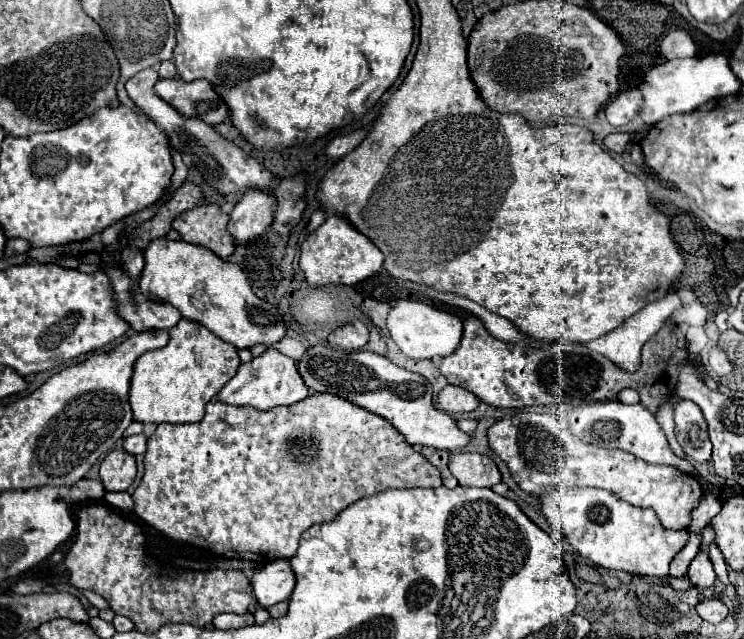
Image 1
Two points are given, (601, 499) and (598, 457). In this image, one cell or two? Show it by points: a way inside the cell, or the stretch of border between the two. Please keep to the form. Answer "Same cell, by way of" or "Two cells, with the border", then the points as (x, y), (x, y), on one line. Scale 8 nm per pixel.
Two cells, with the border (546, 493), (555, 490), (557, 487), (590, 487), (608, 490), (608, 492), (615, 494), (618, 498), (629, 502), (632, 506), (651, 508), (655, 512)

